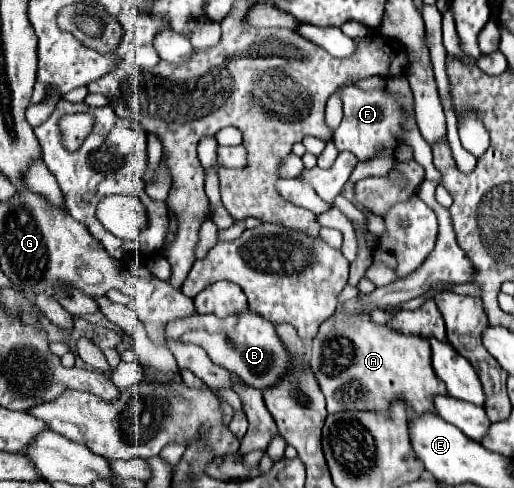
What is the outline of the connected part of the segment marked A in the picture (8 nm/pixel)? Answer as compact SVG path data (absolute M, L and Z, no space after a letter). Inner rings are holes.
M342 311L320 325L320 333L312 341L310 369L314 371L326 397L328 413L376 411L380 415L388 415L394 401L404 401L412 413L424 415L434 413L436 395L448 395L444 383L440 383L436 373L432 373L432 351L428 339L408 337L388 329L388 325L376 325L364 311Z

